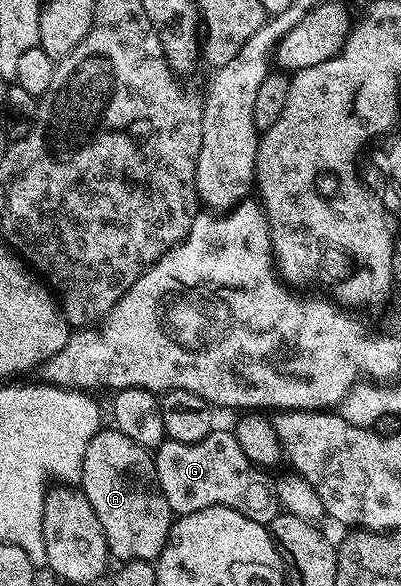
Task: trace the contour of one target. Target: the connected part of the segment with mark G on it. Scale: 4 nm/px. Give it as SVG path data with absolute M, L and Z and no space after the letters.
M216 428L205 439L197 443L177 443L170 439L164 440L153 453L155 459L155 479L159 483L159 490L165 495L172 514L182 515L201 511L205 507L220 505L229 507L233 511L241 511L245 519L253 519L253 523L270 526L281 511L276 482L266 477L264 470L245 459L245 451L241 451L241 443L237 443L234 432Z

